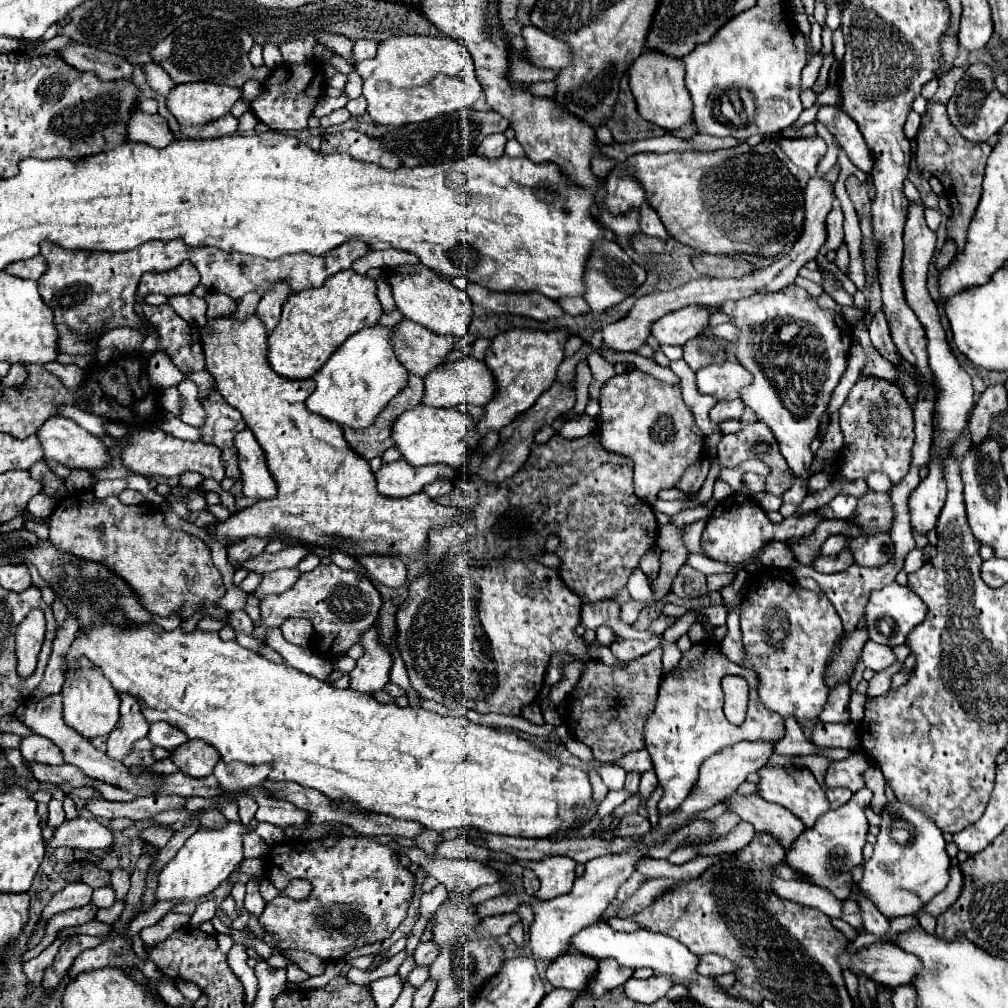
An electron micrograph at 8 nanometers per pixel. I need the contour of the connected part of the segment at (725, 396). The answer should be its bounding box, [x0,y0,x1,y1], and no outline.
[697,363,753,401]

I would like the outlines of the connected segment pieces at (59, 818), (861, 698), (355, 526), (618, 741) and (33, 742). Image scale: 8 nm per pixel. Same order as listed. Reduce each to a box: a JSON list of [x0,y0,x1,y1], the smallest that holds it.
[[49,799,65,827],[849,691,865,723],[203,315,459,555],[567,649,661,761],[19,735,63,765]]

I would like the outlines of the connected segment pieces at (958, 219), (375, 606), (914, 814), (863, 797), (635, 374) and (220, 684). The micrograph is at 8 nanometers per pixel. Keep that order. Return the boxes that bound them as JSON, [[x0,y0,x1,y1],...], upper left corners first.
[[917,101,991,255],[253,563,381,659],[857,803,949,917],[785,787,873,901],[601,369,703,505],[65,623,591,839]]

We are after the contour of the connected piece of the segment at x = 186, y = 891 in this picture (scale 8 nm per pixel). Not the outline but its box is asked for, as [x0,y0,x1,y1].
[155,821,243,901]

